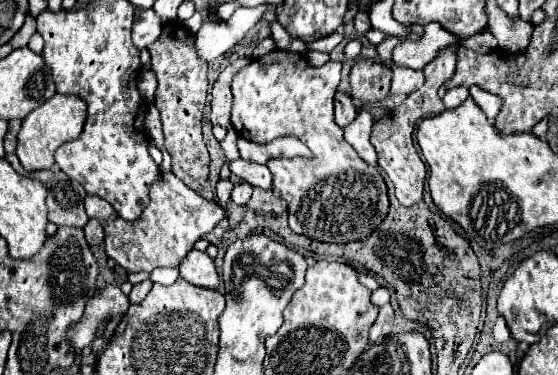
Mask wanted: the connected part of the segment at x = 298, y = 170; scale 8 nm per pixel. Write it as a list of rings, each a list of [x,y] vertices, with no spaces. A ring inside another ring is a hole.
[[[281,49],[253,59],[247,67],[239,69],[231,81],[231,123],[239,137],[265,145],[283,135],[297,135],[311,149],[313,155],[309,159],[271,159],[267,161],[267,167],[273,173],[273,187],[281,193],[281,199],[287,203],[291,231],[325,243],[349,243],[365,239],[371,231],[375,231],[381,225],[389,209],[387,187],[379,169],[363,165],[363,161],[355,157],[355,149],[351,149],[351,145],[343,141],[343,129],[333,121],[333,97],[339,81],[341,63],[327,61],[321,67],[313,67],[309,65],[305,55]]]

